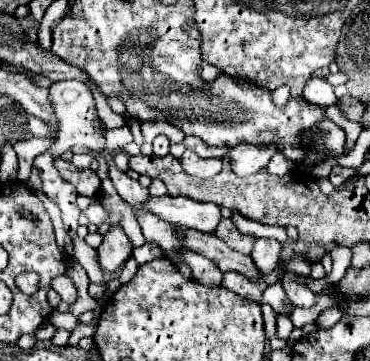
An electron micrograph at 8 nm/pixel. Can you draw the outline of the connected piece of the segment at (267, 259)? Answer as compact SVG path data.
M256 239L254 249L250 253L256 269L262 275L268 275L276 263L280 261L280 253L282 253L282 243L276 239Z

